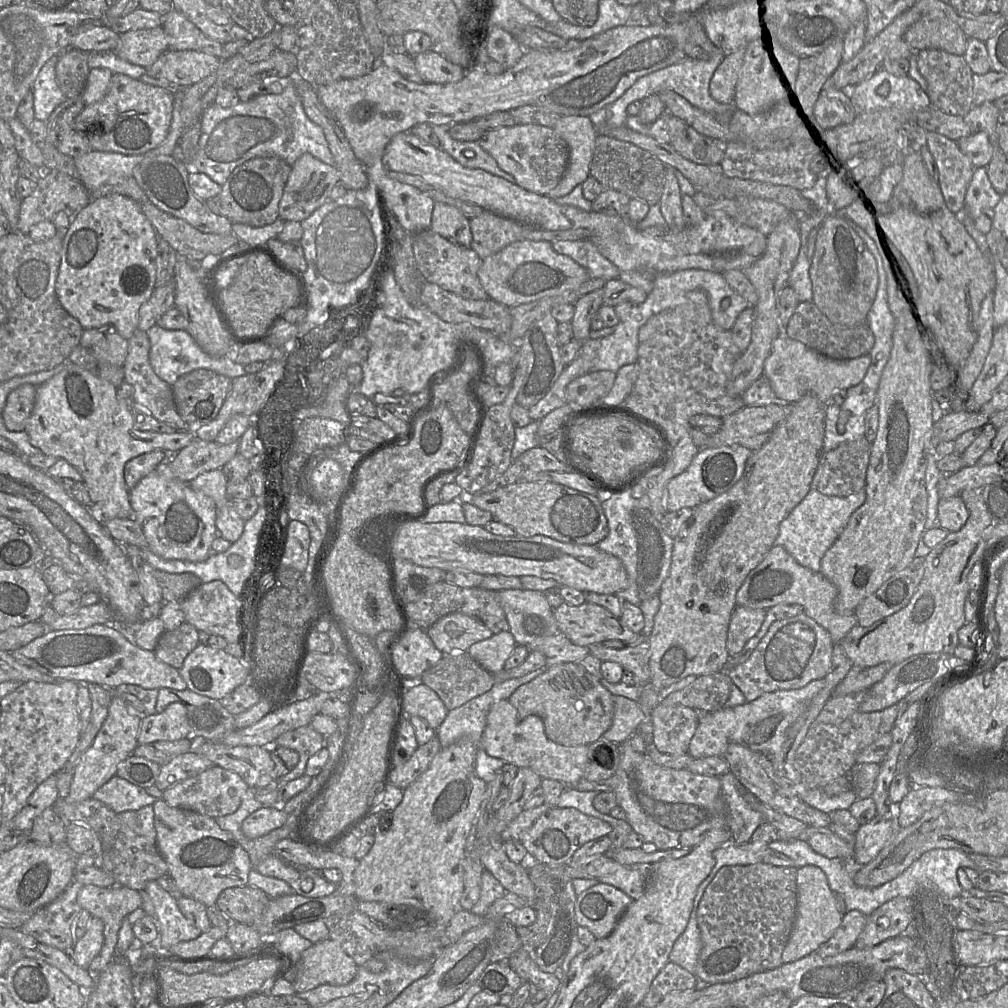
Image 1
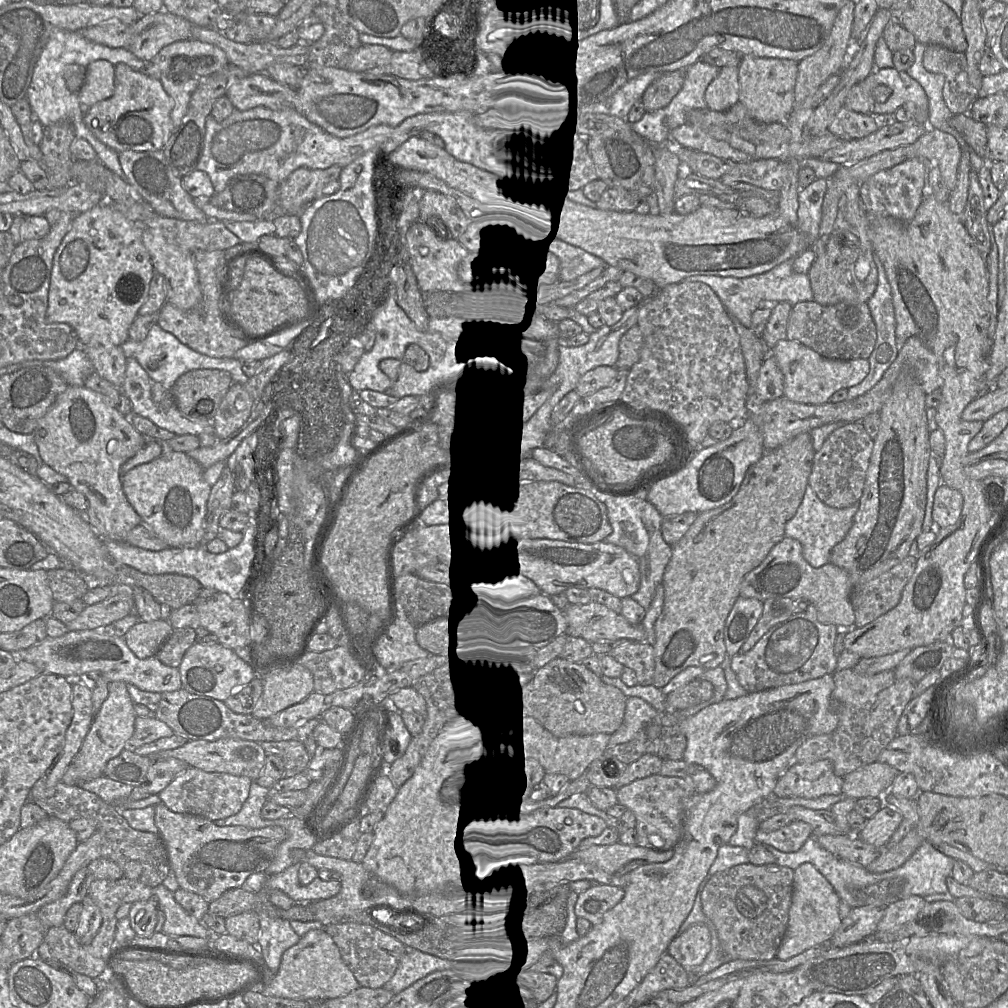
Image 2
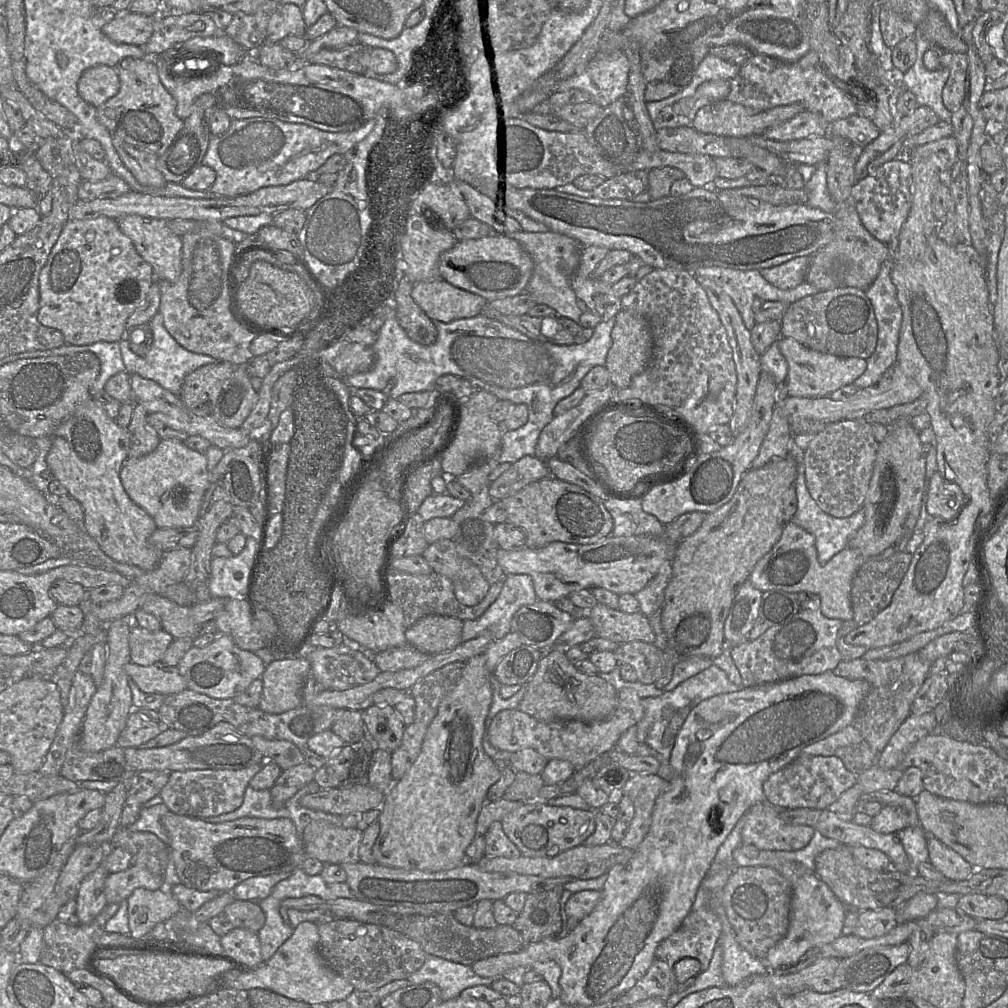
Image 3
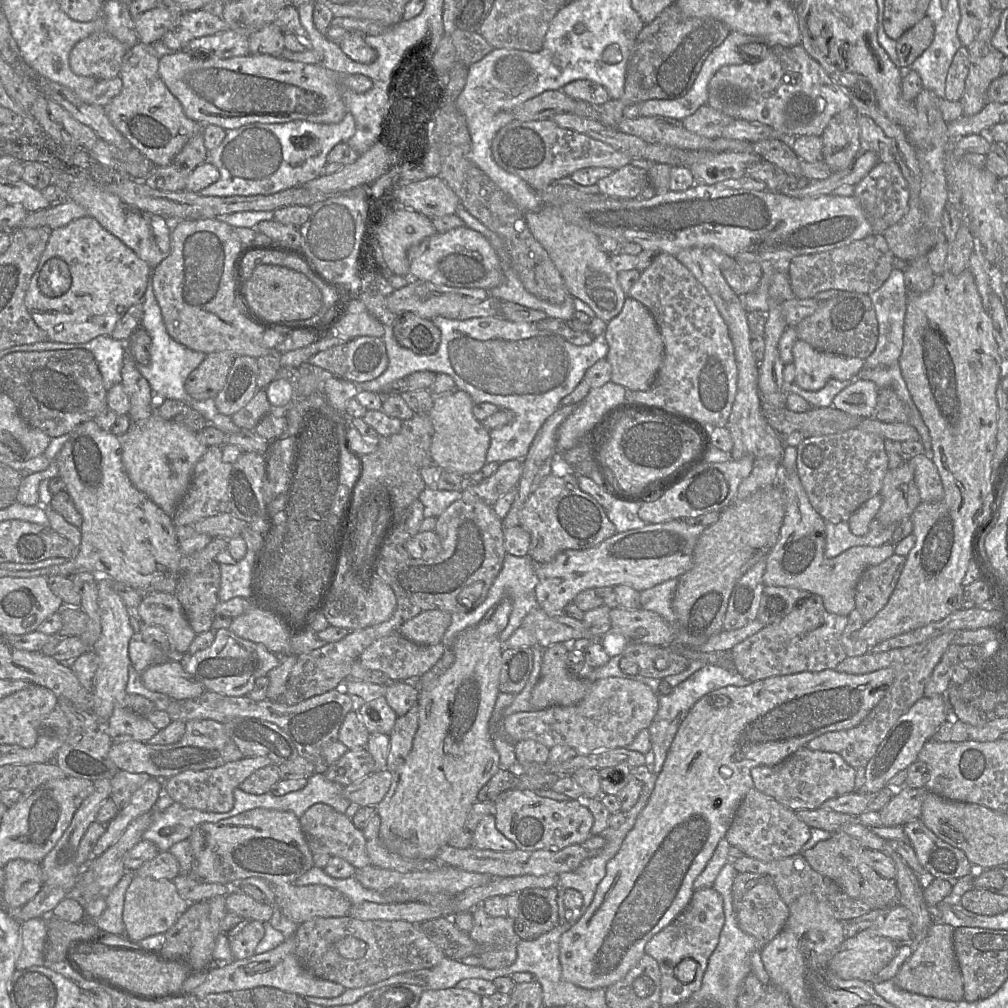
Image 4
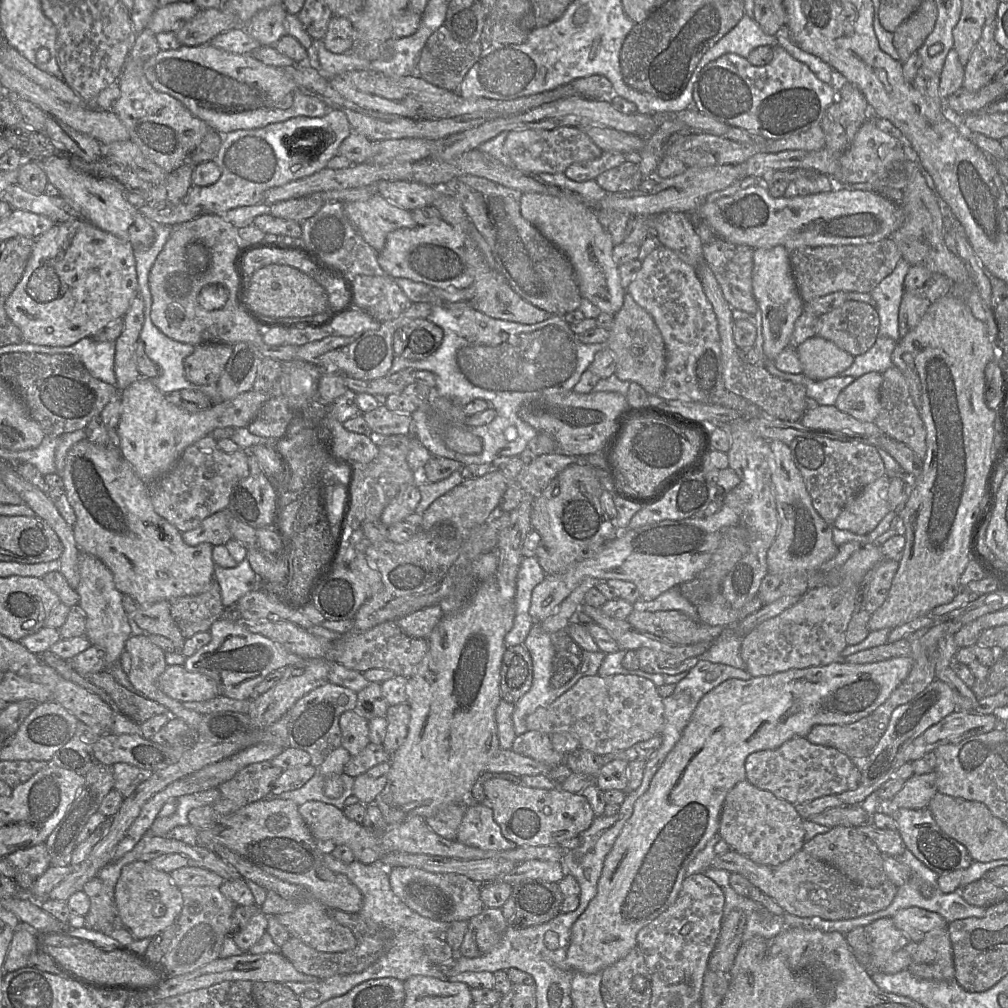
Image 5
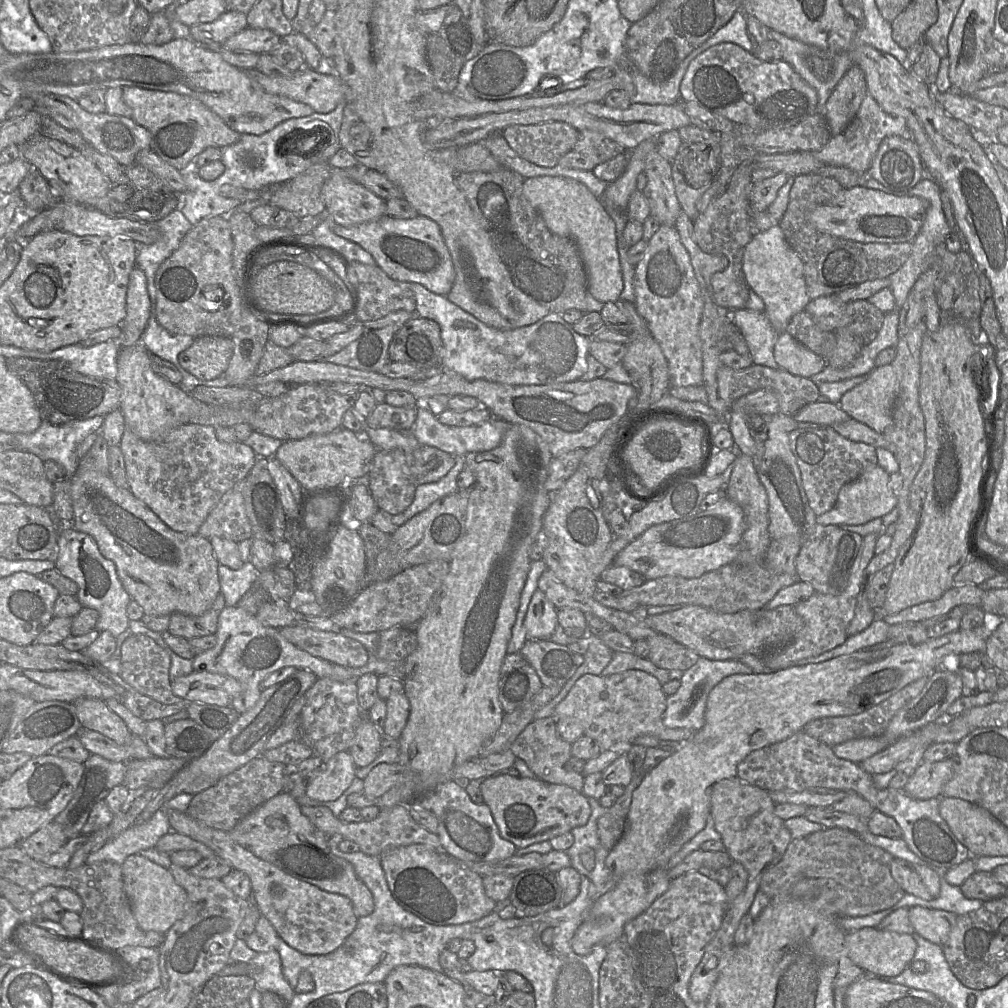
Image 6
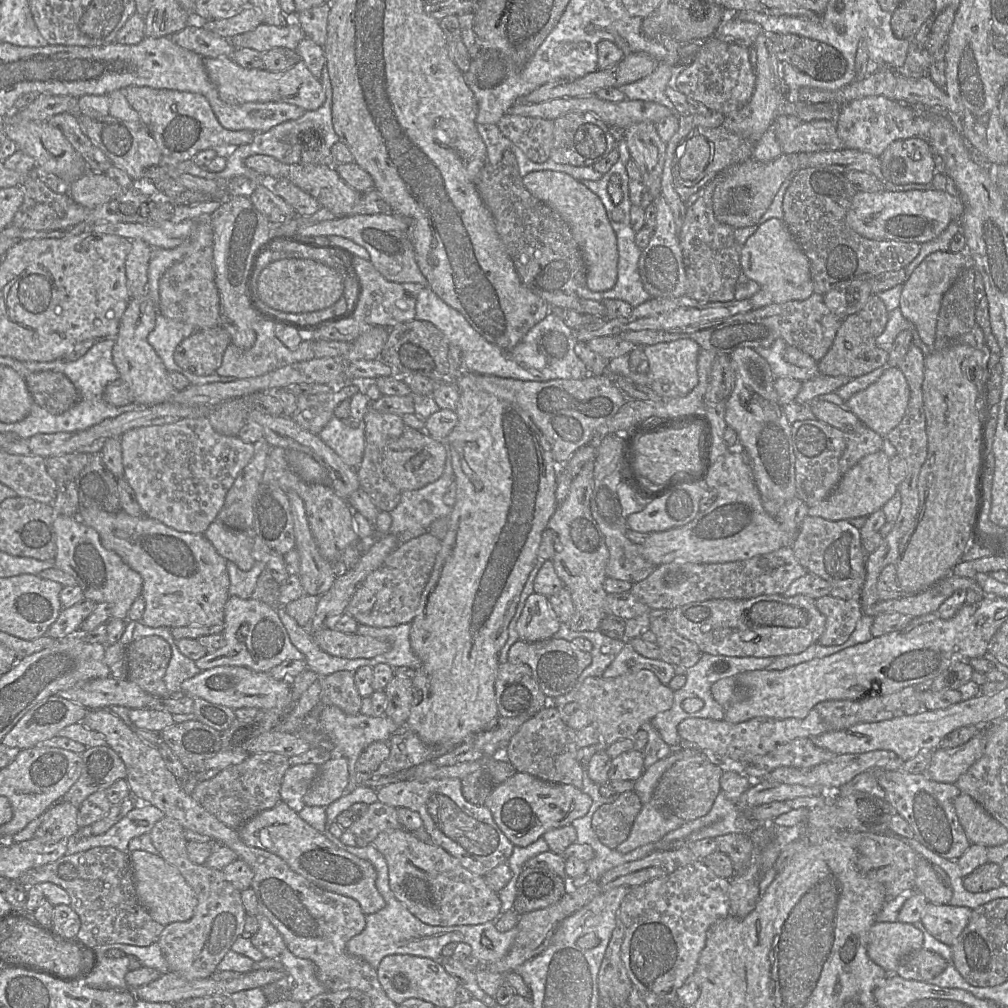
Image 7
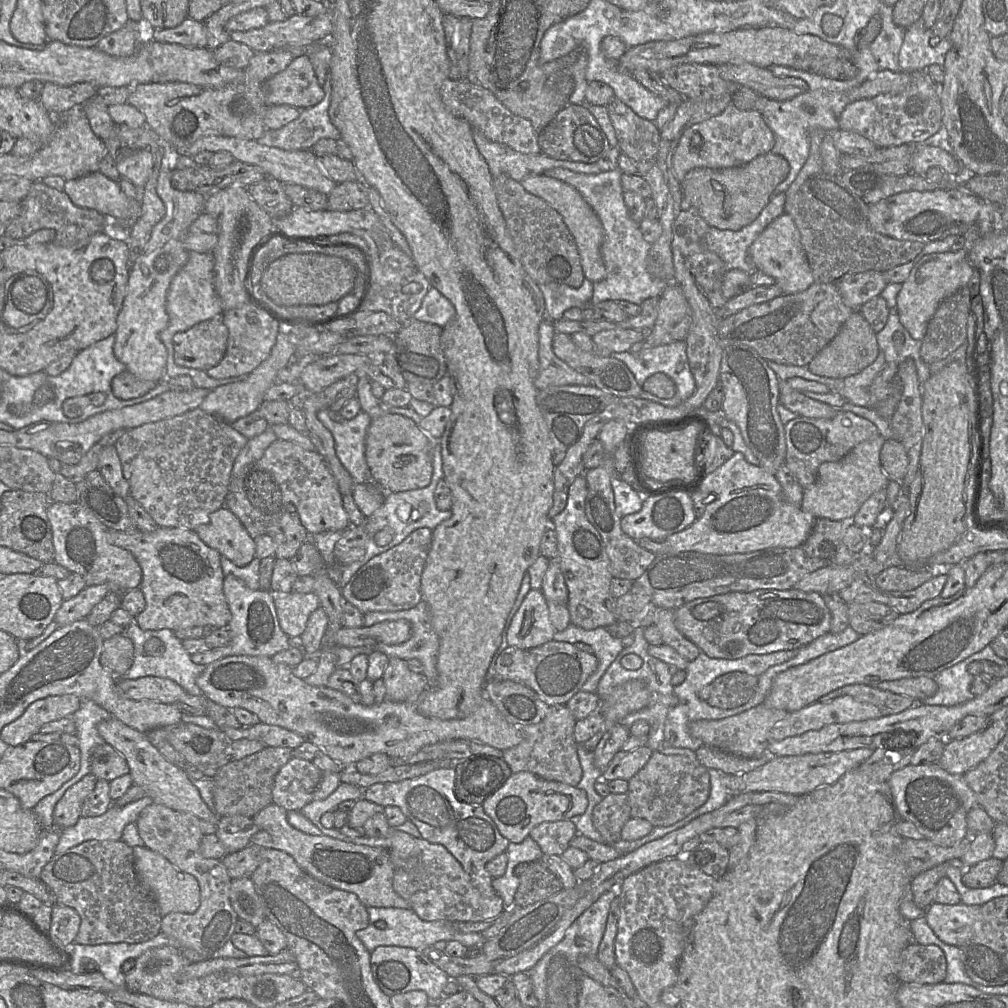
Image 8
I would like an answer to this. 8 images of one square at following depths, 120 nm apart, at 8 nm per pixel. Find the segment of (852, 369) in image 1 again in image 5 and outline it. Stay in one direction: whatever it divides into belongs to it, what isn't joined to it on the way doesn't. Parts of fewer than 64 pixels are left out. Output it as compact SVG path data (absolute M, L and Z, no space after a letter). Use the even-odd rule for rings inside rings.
M822 337L806 339L797 348L803 374L812 380L839 376L854 362L854 356Z

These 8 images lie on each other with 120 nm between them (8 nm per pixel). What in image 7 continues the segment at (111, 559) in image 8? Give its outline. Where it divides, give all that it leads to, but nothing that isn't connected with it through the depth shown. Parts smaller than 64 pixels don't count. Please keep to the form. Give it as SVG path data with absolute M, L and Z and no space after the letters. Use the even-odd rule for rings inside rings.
M55 514L55 567L72 575L81 587L84 598L96 604L111 604L111 618L127 620L132 603L141 596L143 579L114 551L106 549L96 530L83 524L79 518Z

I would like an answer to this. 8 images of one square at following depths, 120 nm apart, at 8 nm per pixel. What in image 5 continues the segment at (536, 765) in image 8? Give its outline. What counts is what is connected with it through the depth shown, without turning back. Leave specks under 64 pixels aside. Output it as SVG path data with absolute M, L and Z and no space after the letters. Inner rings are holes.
M535 730L517 735L511 750L546 766L558 766L563 763L565 757L554 750L549 735Z

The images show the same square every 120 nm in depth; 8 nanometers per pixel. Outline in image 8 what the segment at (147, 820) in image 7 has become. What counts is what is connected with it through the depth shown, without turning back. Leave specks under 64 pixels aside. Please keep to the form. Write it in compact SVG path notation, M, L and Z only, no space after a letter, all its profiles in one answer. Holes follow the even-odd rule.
M145 795L122 807L112 803L104 814L97 817L81 816L77 823L69 828L58 830L56 827L52 827L52 830L60 834L55 854L89 840L121 840L125 826L135 823L141 811L152 803L153 800Z

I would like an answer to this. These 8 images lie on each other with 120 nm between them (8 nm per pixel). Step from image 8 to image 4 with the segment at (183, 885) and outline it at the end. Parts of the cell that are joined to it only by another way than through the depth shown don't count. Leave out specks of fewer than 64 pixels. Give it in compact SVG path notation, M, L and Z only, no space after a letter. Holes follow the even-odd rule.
M134 875L124 899L123 923L126 936L132 942L138 942L156 934L164 934L176 923L188 906L189 903L179 895L173 881Z

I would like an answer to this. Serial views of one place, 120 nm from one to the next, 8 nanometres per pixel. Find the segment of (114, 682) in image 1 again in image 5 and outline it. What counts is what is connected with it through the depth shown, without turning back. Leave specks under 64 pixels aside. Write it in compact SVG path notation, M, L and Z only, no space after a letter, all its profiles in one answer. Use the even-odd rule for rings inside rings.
M168 665L158 678L159 689L172 699L184 702L201 702L220 695L215 680L180 665Z

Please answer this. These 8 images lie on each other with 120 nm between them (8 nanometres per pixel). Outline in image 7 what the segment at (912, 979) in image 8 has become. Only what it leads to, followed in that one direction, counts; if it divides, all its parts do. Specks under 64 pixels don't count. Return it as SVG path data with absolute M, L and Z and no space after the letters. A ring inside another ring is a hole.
M920 948L904 956L895 973L907 980L928 982L939 975L947 961L938 953Z

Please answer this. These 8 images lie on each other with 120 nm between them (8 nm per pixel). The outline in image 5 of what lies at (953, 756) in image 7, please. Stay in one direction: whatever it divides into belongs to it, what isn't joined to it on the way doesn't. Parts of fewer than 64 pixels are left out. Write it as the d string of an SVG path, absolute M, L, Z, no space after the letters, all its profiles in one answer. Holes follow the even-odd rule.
M935 771L921 775L914 774L892 798L892 803L898 808L922 809L928 807L937 792Z

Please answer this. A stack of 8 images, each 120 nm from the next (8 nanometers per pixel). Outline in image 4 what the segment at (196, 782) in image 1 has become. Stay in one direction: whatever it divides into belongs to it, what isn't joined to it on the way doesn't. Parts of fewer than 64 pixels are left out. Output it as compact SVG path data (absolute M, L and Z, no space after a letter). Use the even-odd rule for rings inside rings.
M244 757L238 761L228 762L217 768L204 770L187 770L164 781L164 793L174 802L180 803L188 809L203 812L222 813L233 808L233 791L256 770L270 765L272 762L266 757Z

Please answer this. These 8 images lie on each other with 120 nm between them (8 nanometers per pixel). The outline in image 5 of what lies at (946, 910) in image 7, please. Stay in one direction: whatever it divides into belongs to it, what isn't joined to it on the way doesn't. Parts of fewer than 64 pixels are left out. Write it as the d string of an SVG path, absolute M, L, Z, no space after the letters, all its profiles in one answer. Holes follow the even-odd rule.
M918 907L899 910L892 920L896 928L907 937L910 944L917 944L931 931L945 928L948 925L938 913Z

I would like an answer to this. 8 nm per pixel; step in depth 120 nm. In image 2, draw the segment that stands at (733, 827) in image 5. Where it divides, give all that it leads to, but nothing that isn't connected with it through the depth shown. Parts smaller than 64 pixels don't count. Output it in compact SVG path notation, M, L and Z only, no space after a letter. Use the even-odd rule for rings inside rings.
M793 820L788 825L771 832L757 829L755 841L764 846L773 846L782 852L791 853L798 851L812 834L812 828L808 823Z

